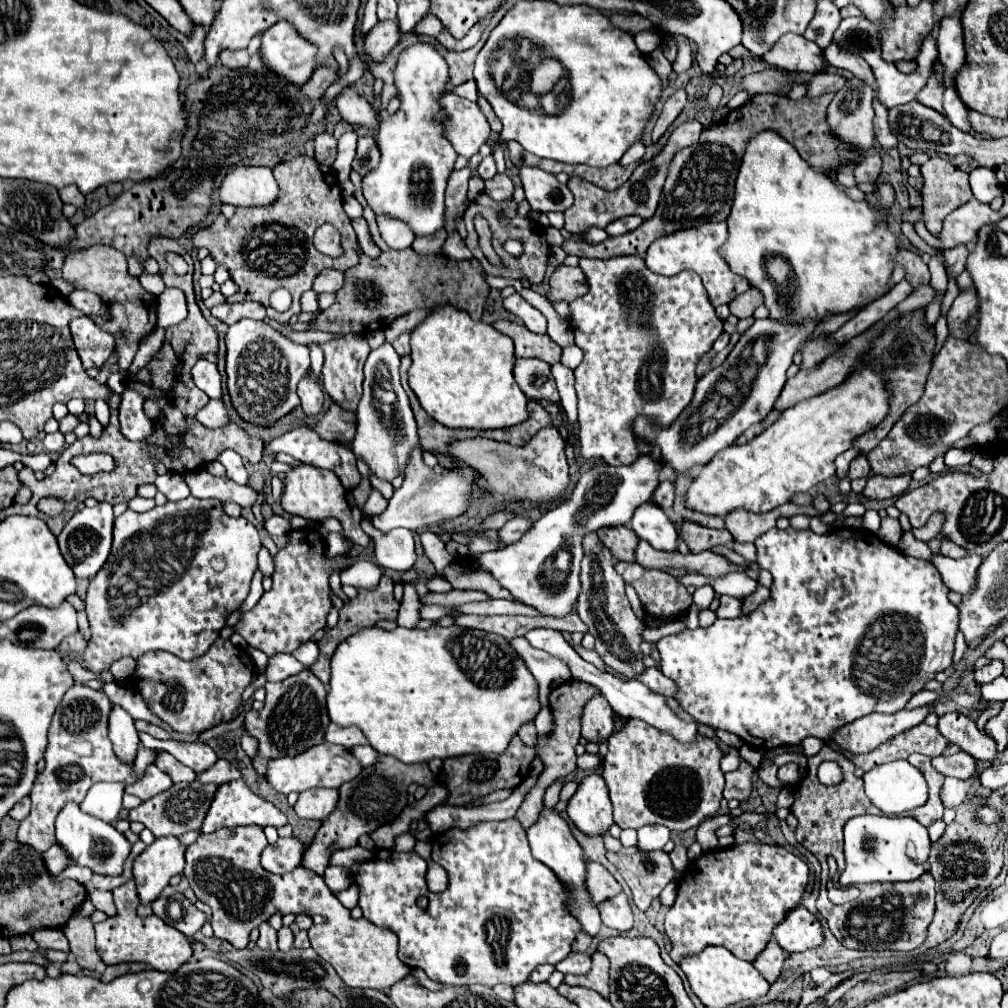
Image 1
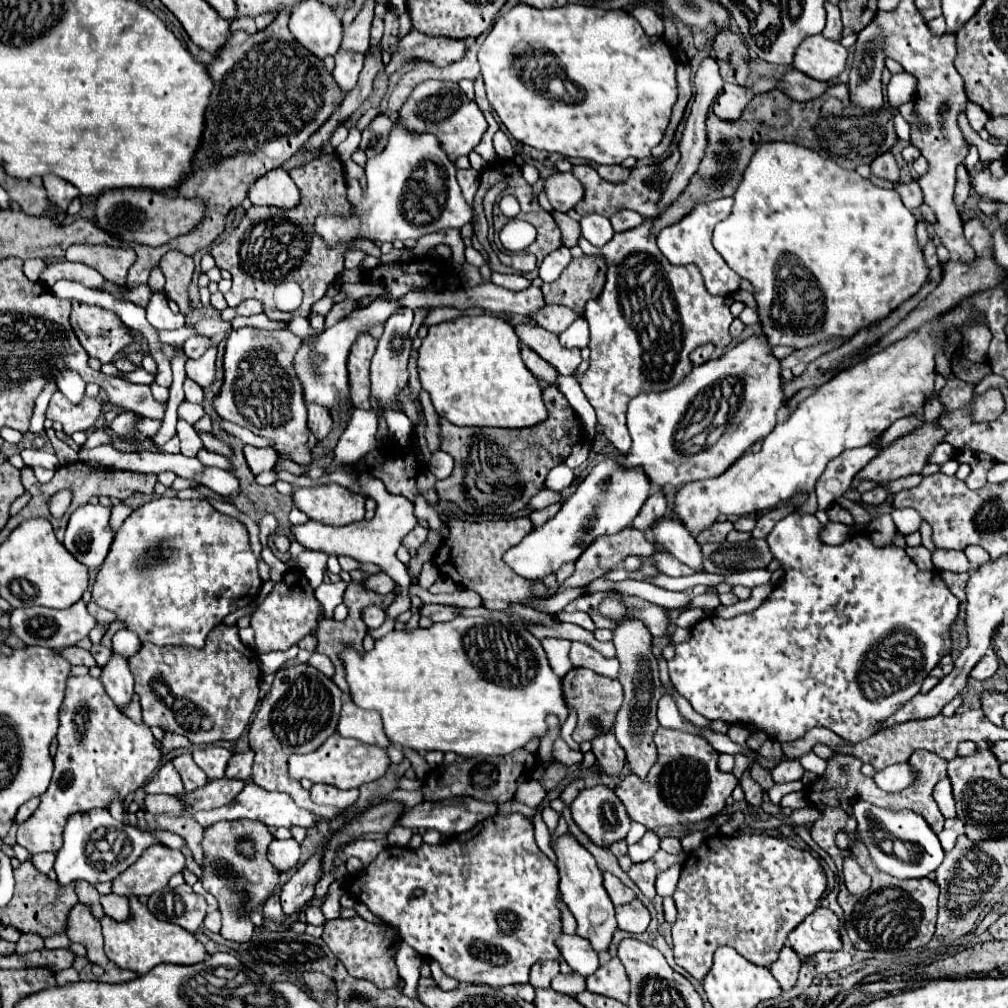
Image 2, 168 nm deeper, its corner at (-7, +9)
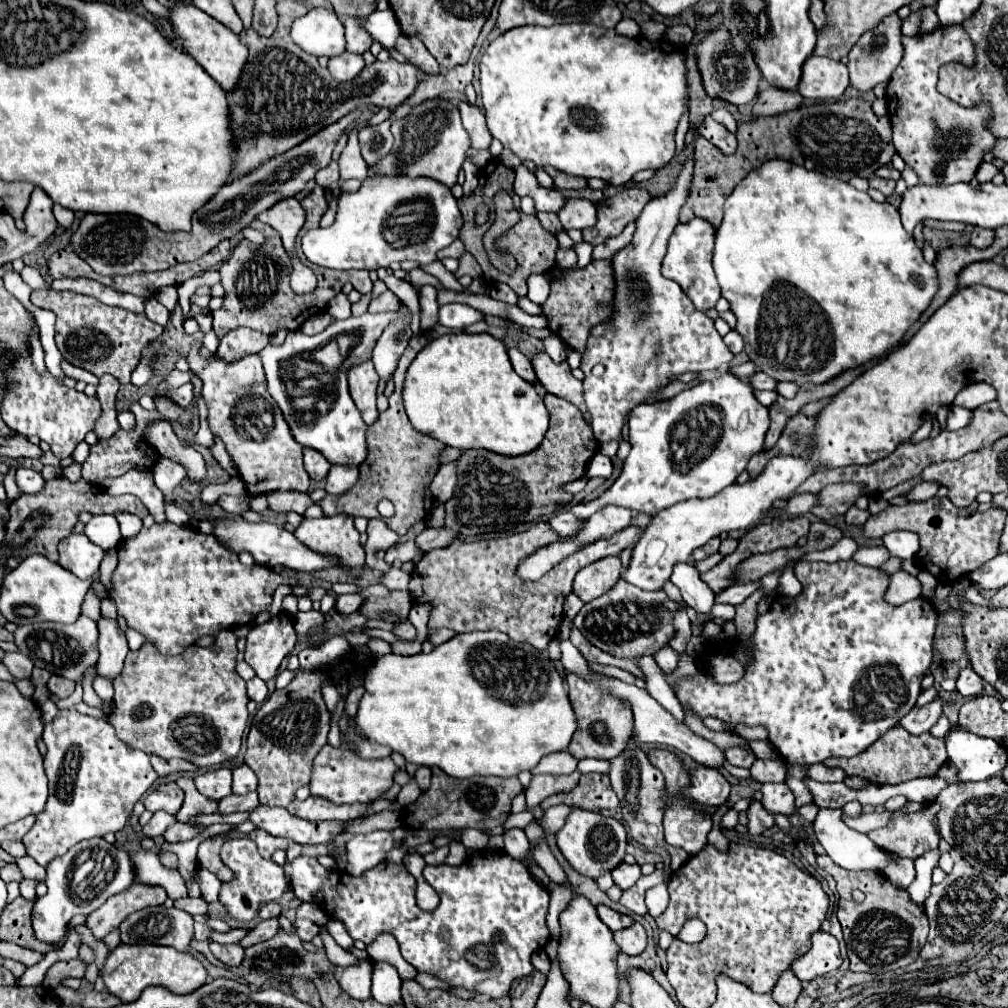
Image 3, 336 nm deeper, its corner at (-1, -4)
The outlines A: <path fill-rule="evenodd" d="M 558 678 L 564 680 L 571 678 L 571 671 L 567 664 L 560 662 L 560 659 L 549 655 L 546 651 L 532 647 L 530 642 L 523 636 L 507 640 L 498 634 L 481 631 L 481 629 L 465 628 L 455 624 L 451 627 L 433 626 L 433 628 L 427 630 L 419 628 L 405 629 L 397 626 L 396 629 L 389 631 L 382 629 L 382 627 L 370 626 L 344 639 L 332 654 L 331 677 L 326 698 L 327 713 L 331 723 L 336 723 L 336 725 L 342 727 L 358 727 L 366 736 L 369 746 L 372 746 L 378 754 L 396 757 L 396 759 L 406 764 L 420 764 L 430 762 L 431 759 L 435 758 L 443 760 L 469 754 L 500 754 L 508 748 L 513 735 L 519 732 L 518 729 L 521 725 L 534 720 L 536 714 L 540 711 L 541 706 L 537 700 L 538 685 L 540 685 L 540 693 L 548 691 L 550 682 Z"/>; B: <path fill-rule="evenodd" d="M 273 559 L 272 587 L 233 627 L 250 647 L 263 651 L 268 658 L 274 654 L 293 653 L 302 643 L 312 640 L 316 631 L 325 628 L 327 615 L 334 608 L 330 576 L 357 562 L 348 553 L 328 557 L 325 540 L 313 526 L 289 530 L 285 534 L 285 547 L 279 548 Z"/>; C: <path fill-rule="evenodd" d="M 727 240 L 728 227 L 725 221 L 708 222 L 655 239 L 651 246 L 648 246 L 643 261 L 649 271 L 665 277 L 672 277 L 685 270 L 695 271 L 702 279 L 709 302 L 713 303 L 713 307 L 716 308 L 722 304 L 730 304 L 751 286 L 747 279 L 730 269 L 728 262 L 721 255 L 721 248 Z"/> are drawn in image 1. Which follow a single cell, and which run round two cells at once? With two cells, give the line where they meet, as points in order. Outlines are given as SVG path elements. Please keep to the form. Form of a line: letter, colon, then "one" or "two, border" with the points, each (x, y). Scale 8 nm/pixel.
A: two, border (508, 640), (508, 644), (523, 661), (537, 685)
B: one
C: one

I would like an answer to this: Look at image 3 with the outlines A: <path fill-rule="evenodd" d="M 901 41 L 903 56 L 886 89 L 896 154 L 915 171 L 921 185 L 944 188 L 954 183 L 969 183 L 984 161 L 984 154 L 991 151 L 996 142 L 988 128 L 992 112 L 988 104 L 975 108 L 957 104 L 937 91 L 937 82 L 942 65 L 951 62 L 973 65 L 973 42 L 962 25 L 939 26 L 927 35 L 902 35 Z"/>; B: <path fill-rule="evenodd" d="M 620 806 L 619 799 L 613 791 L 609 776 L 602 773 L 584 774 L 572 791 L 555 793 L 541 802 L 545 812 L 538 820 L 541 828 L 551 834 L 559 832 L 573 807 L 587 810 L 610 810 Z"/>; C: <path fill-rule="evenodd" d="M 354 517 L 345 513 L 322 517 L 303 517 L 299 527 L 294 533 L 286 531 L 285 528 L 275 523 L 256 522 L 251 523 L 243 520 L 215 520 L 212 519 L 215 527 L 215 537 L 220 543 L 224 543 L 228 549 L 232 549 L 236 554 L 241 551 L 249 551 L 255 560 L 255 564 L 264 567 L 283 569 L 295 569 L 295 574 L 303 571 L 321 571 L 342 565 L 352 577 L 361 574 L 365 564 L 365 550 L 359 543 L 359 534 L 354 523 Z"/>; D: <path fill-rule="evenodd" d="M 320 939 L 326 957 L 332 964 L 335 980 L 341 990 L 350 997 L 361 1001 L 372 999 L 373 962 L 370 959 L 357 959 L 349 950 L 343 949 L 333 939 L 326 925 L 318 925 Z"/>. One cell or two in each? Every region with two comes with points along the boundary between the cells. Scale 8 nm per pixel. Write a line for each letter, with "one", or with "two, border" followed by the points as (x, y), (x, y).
A: one
B: two, border (572, 807), (568, 804), (559, 803), (544, 811)
C: two, border (293, 534), (307, 546), (321, 553), (334, 555), (341, 564)
D: two, border (358, 959), (347, 966), (332, 964)

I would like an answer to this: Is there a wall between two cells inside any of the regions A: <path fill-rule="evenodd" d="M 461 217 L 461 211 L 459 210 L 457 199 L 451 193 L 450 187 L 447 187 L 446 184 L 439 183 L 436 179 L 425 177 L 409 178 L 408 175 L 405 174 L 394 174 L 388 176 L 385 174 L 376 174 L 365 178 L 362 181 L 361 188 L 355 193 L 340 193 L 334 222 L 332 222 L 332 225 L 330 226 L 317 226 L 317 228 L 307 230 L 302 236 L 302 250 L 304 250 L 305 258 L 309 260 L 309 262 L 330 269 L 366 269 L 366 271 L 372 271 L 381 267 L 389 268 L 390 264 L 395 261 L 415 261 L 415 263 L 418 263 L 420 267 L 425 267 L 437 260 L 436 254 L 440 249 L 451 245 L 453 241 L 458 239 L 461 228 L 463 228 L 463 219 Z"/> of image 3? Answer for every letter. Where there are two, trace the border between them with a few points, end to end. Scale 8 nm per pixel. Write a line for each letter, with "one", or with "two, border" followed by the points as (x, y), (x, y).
A: one

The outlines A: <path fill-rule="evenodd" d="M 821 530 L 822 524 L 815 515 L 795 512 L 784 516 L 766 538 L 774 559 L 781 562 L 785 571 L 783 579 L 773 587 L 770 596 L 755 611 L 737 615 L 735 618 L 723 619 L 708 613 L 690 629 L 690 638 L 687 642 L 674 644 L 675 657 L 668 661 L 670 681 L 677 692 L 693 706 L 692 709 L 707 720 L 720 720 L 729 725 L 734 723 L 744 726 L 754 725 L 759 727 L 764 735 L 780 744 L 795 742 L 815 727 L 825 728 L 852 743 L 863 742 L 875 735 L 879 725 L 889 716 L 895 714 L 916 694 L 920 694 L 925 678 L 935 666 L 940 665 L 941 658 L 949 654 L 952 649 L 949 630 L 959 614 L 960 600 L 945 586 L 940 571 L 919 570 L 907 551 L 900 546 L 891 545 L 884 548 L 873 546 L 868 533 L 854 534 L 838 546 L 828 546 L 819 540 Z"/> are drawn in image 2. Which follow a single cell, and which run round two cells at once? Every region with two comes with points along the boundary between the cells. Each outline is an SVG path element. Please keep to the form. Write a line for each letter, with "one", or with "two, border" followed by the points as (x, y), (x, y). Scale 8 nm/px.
A: one

